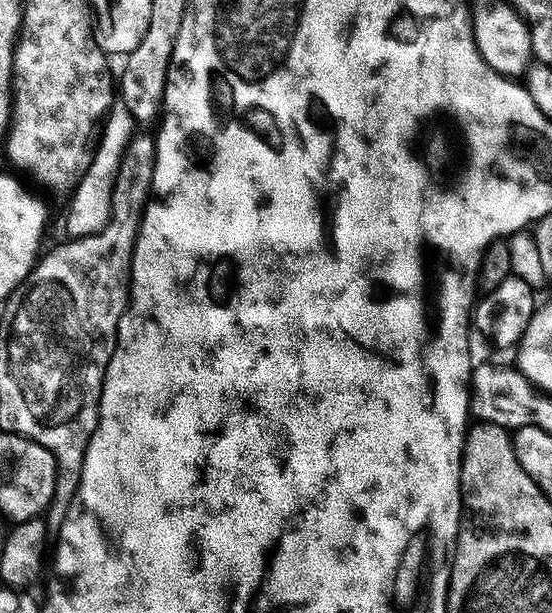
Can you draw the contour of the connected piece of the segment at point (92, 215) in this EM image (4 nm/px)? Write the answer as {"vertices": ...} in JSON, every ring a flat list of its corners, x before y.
{"vertices":[[127,116,117,119,108,117,104,123,96,150,92,155,86,172,78,179,79,186,69,208,69,216,65,224,67,236,71,238,87,237,97,234,109,224,111,217,111,198,115,188,116,173,122,162,122,156,134,131,134,121]]}

